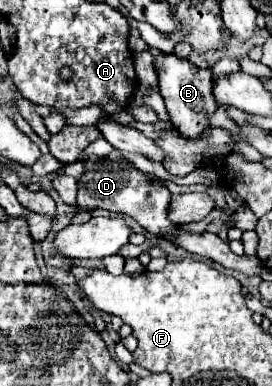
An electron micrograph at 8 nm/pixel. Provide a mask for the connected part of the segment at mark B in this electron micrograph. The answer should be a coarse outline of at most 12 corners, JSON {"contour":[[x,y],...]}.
{"contour":[[155,59],[169,121],[197,139],[217,111],[213,77],[187,59]]}

